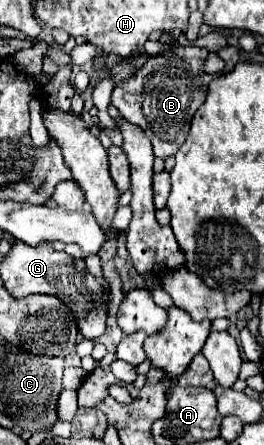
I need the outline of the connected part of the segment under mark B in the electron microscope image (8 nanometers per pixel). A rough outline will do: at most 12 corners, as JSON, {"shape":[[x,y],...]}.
{"shape":[[167,45],[111,95],[155,157],[179,151],[209,83],[209,51]]}

